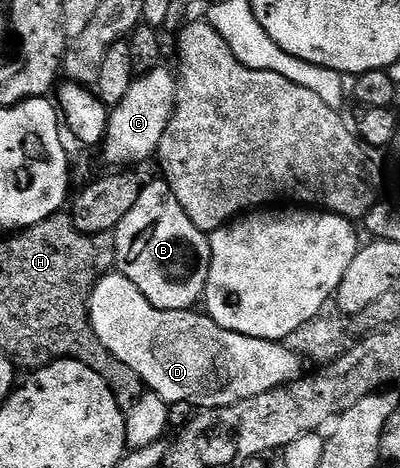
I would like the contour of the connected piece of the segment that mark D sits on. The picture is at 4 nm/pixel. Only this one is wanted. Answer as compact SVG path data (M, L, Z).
M108 271L96 280L87 298L87 320L89 328L112 355L131 370L140 382L148 386L150 392L162 397L168 403L179 405L199 405L200 410L216 409L261 395L265 391L297 381L301 376L301 357L277 341L262 341L233 331L217 327L206 312L195 313L191 309L158 309L125 279L118 271Z

